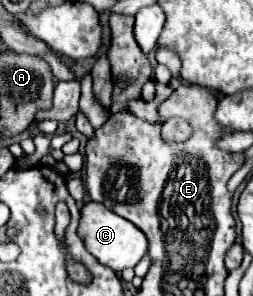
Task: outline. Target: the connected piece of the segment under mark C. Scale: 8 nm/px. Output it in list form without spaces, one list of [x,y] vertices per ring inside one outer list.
[[[89,201],[81,209],[81,219],[79,219],[79,235],[87,247],[87,251],[105,267],[111,267],[115,273],[121,273],[125,267],[135,267],[141,257],[147,253],[147,239],[145,235],[131,223],[125,221],[123,217],[115,215],[101,203]]]

